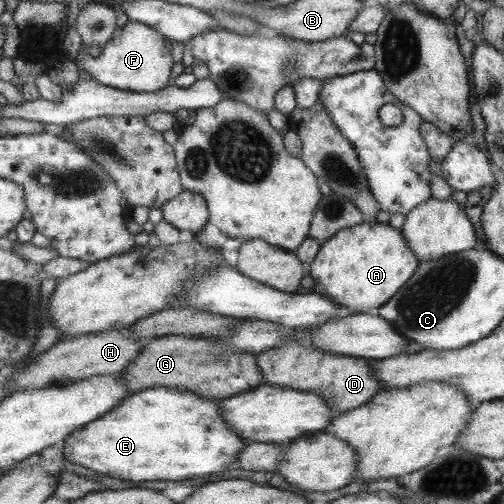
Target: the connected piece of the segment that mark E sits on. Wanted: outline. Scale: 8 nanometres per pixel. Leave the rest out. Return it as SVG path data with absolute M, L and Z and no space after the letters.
M151 387L128 396L111 413L87 424L83 432L74 432L63 443L63 455L81 466L121 480L185 480L213 473L223 474L223 470L232 469L232 463L246 441L222 420L218 401L200 398L190 391L178 391L175 387Z

